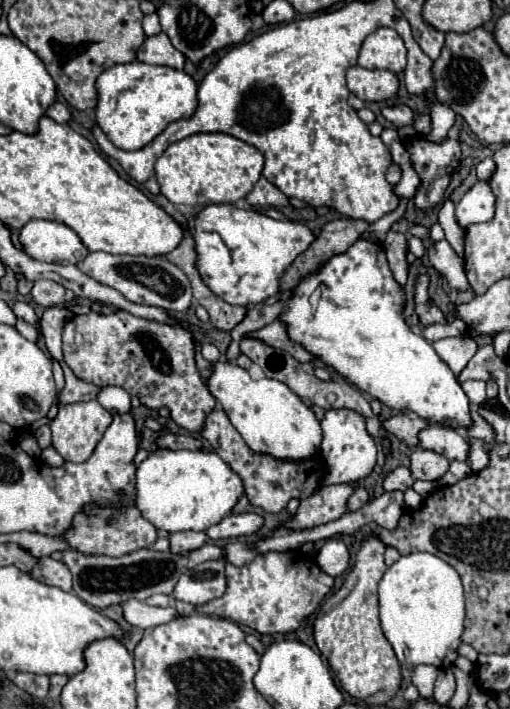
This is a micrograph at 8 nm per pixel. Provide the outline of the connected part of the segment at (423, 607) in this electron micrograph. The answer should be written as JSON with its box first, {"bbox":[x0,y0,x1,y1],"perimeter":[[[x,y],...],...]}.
{"bbox":[379,552,465,668],"perimeter":[[[429,552],[401,556],[379,582],[379,618],[401,666],[433,664],[437,668],[449,668],[457,658],[465,620],[459,574],[445,560]]]}

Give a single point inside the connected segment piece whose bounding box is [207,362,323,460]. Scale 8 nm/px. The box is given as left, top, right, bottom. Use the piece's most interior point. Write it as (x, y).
(272, 420)

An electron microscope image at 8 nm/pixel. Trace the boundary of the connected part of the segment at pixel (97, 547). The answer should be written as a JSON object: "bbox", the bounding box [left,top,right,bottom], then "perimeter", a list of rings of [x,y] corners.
{"bbox":[65,502,157,556],"perimeter":[[[131,502],[129,506],[115,510],[115,508],[97,508],[85,506],[83,514],[75,516],[73,528],[65,534],[65,540],[71,544],[73,550],[83,554],[103,554],[103,556],[123,556],[139,548],[151,548],[157,540],[157,530],[151,522],[147,522],[137,506]]]}

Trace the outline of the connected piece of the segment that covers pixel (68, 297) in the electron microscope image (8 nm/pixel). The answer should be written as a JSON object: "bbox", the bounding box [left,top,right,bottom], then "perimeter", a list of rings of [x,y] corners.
{"bbox":[31,280,75,308],"perimeter":[[[35,280],[31,288],[31,296],[35,304],[49,308],[49,306],[67,306],[75,300],[75,294],[53,280]]]}

